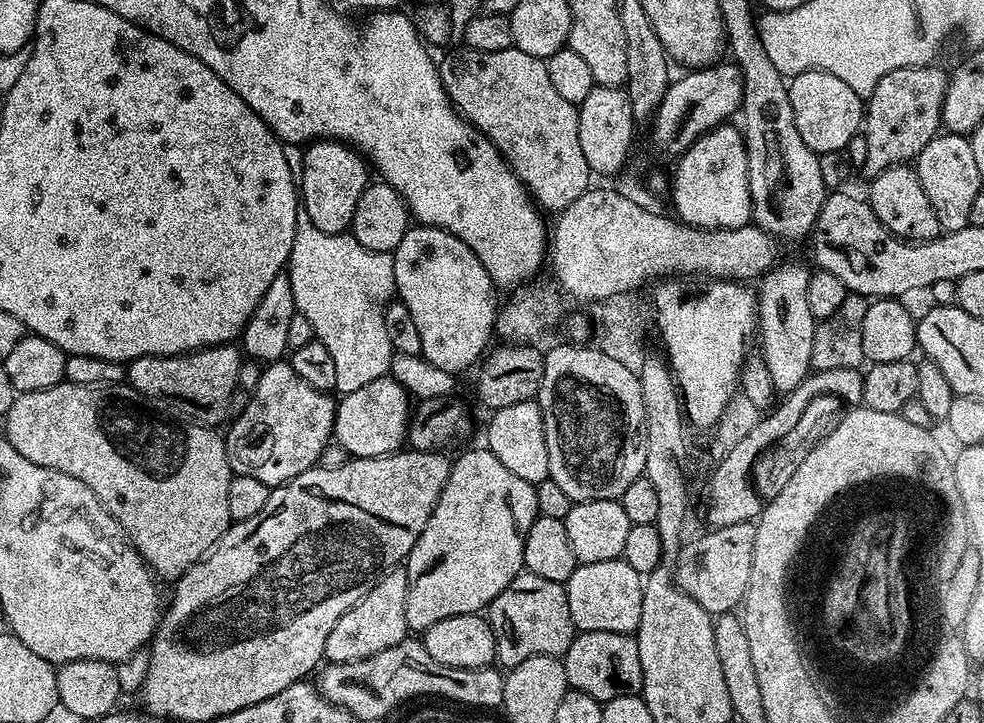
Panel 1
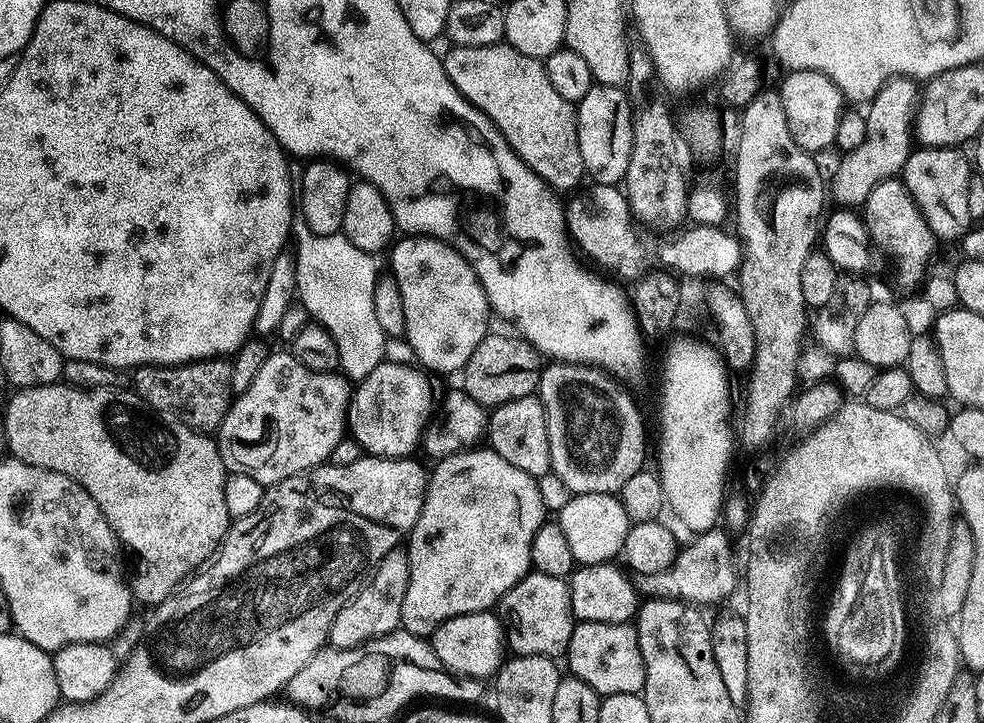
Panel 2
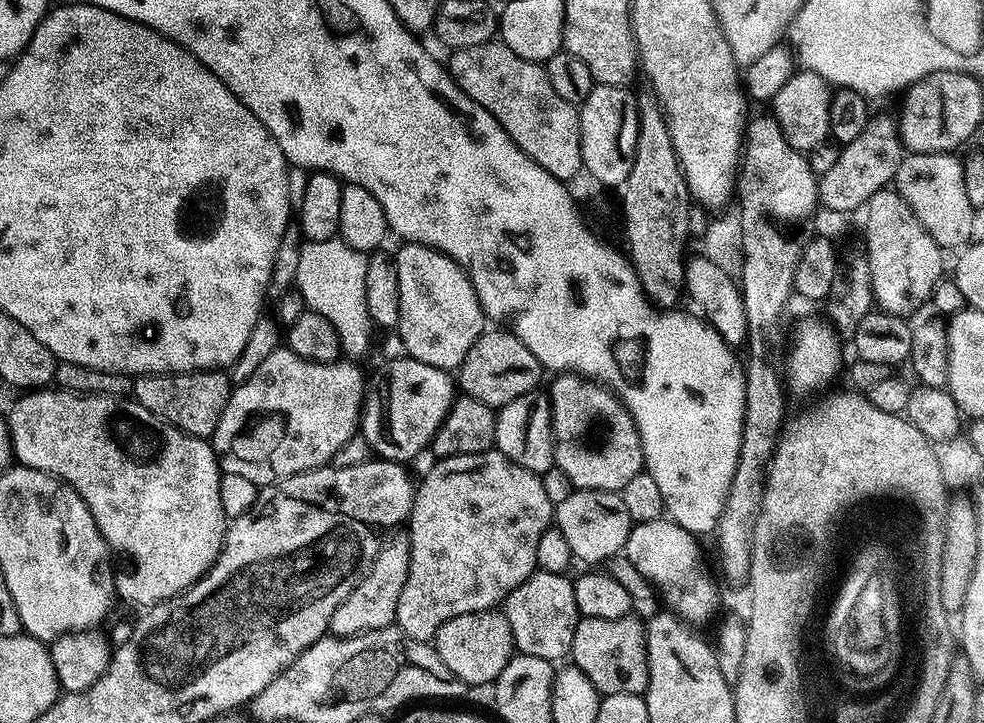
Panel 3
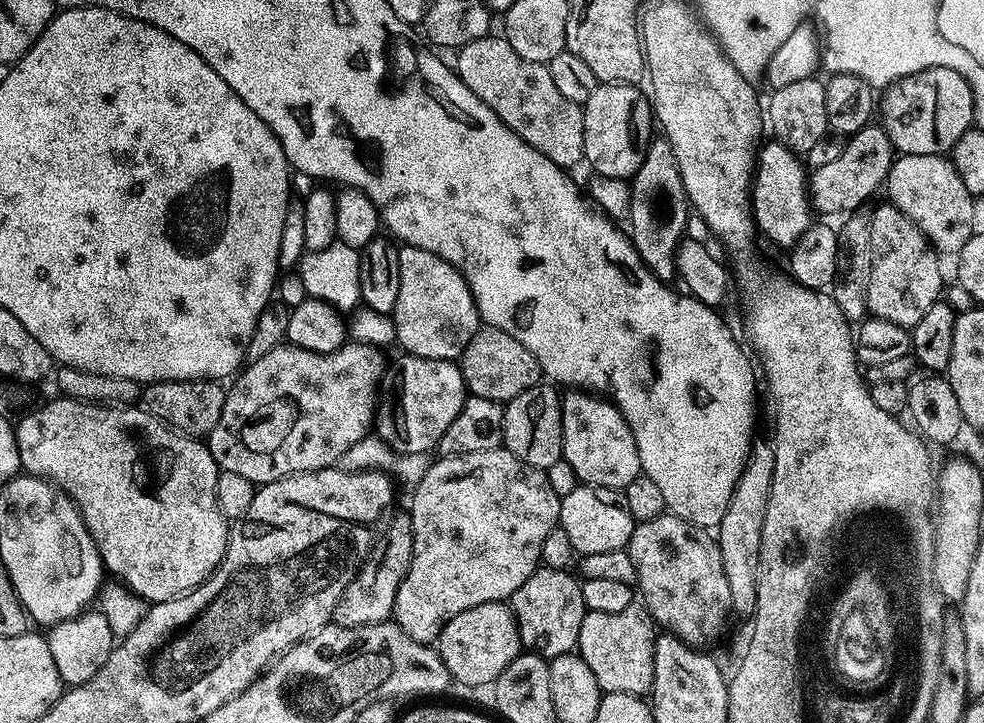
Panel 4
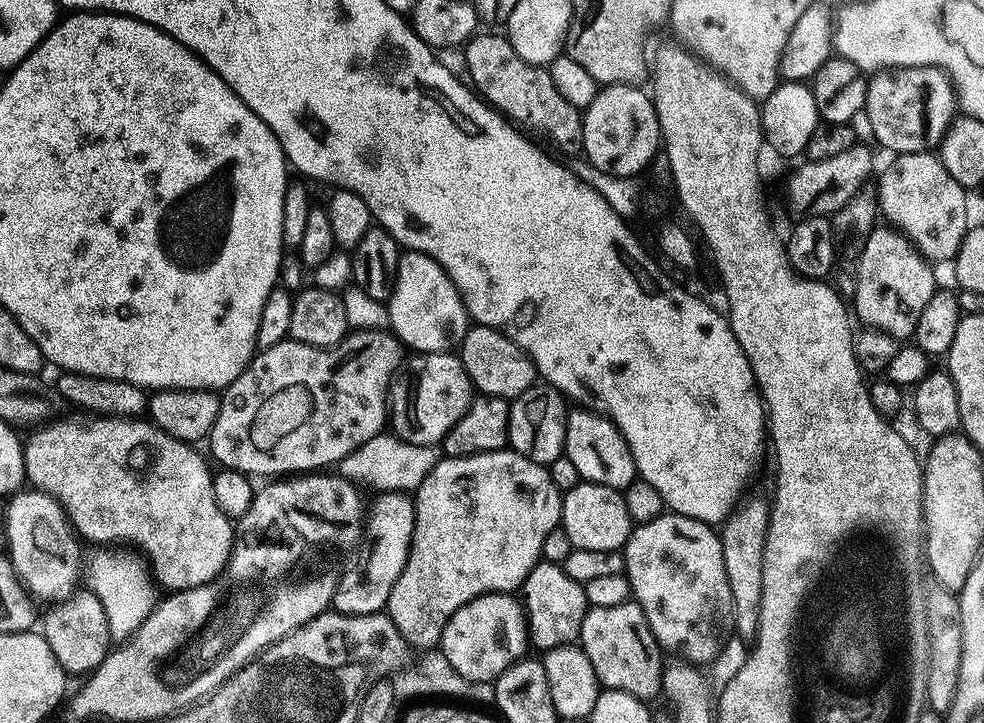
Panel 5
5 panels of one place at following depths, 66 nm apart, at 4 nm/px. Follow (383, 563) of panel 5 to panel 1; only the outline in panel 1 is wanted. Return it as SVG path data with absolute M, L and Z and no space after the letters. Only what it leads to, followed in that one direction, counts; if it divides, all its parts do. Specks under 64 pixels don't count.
M407 567L389 568L373 587L349 612L334 622L334 630L326 638L324 660L334 664L358 662L382 650L390 650L403 643L410 629L406 622Z

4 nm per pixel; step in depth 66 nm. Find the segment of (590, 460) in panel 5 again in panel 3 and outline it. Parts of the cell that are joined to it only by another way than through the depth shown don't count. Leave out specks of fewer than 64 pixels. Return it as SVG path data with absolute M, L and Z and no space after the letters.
M565 372L555 377L550 391L552 405L552 437L554 438L555 467L561 468L570 478L573 489L589 488L603 492L619 492L644 468L644 451L634 418L623 400L601 381Z

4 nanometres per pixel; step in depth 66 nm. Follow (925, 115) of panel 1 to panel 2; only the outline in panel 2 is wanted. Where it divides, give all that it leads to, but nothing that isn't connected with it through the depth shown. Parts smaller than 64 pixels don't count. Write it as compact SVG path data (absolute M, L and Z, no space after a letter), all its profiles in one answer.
M897 76L880 87L866 108L868 125L865 141L854 151L843 153L842 166L830 182L830 196L840 203L837 205L863 205L864 199L870 190L874 190L874 186L878 186L878 182L886 182L903 173L908 156L914 151L914 121L921 104L922 88L915 79Z

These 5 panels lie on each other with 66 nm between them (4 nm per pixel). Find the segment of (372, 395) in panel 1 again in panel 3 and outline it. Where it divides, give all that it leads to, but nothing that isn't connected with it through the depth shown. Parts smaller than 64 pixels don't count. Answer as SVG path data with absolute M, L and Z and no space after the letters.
M411 358L387 361L388 369L384 372L384 400L380 396L365 399L362 404L362 438L367 442L369 449L381 460L409 462L420 451L431 445L434 434L442 426L446 414L450 410L454 399L454 380L443 368L435 368L426 362L418 362Z

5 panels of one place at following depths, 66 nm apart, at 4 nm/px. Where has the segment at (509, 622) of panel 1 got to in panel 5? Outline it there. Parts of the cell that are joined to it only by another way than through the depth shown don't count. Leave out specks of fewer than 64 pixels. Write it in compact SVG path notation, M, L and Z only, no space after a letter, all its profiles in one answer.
M541 562L530 570L522 585L524 615L528 621L528 639L533 649L547 650L580 639L582 618L589 610L583 583L574 581L559 564Z

